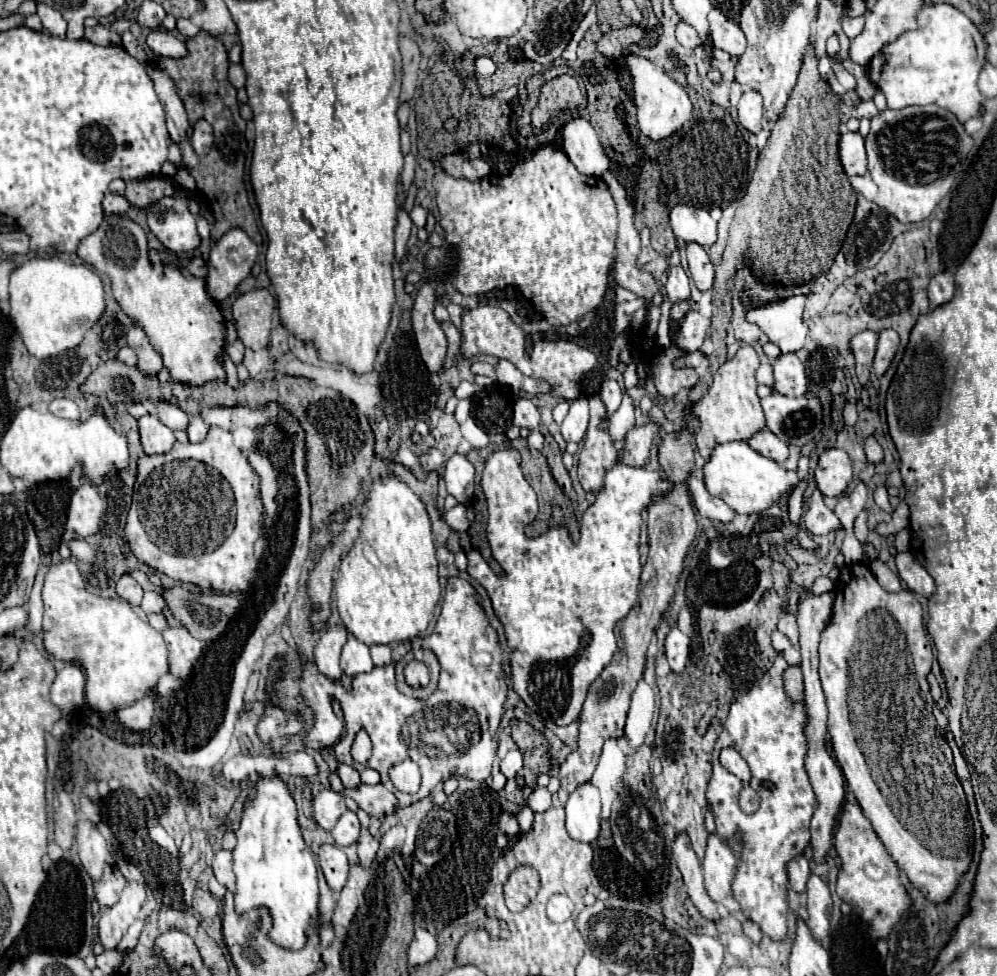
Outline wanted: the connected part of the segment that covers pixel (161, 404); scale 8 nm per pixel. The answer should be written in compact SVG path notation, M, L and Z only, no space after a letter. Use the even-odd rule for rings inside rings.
M159 400L155 402L157 404L157 418L169 426L171 430L185 430L187 424L189 424L189 416L175 404L171 402L165 402L165 400Z

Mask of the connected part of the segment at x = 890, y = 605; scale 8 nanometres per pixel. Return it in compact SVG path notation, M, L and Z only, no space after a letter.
M853 564L853 566L845 566L841 570L841 576L835 584L835 604L833 604L833 616L831 622L827 624L827 628L823 630L821 636L821 644L819 644L819 676L821 676L821 684L823 684L823 692L827 698L827 708L829 708L829 720L827 720L827 730L831 734L831 746L833 746L833 758L837 760L837 764L843 770L843 776L847 780L849 790L855 794L865 818L871 822L873 830L877 832L877 836L881 838L883 846L887 848L887 852L893 856L893 860L897 862L897 866L907 874L907 878L933 902L945 902L961 874L969 868L971 864L971 854L973 854L973 824L971 818L967 814L967 800L965 800L965 792L961 788L961 782L955 774L955 764L953 764L953 754L951 748L945 740L945 728L947 728L947 716L935 706L935 700L929 694L929 684L927 684L927 676L931 672L931 662L933 662L933 650L931 644L927 640L925 628L923 628L923 612L921 612L921 604L917 602L917 598L913 596L911 590L899 590L895 594L885 592L875 576L871 574L867 564Z

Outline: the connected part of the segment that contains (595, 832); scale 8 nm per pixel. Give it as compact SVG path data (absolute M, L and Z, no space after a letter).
M593 784L579 786L567 800L567 832L573 840L591 844L599 836L601 798Z

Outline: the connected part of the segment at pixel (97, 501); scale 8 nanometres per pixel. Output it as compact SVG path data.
M85 482L73 492L65 528L73 530L77 536L91 536L99 530L101 516L103 516L103 502L95 492L95 488Z

